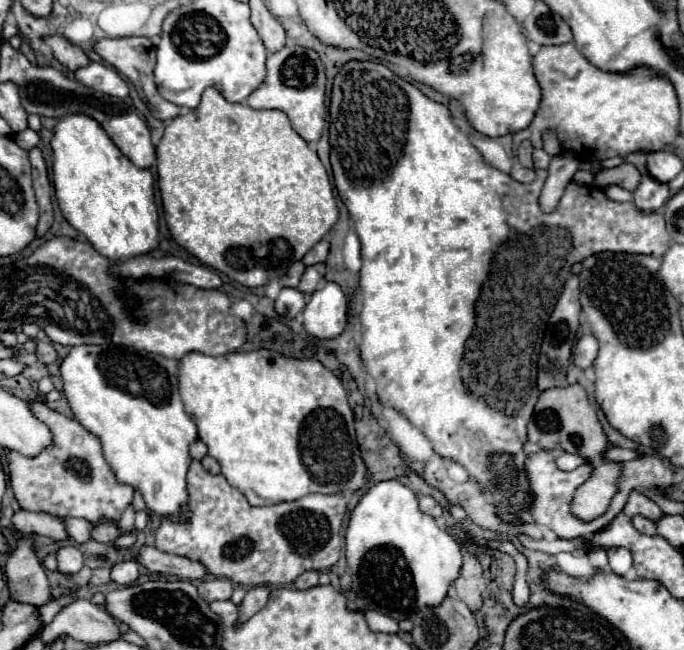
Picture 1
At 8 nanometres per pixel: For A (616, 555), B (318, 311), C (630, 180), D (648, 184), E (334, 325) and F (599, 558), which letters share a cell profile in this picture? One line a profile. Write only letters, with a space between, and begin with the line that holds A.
A
B E
C
D
F

